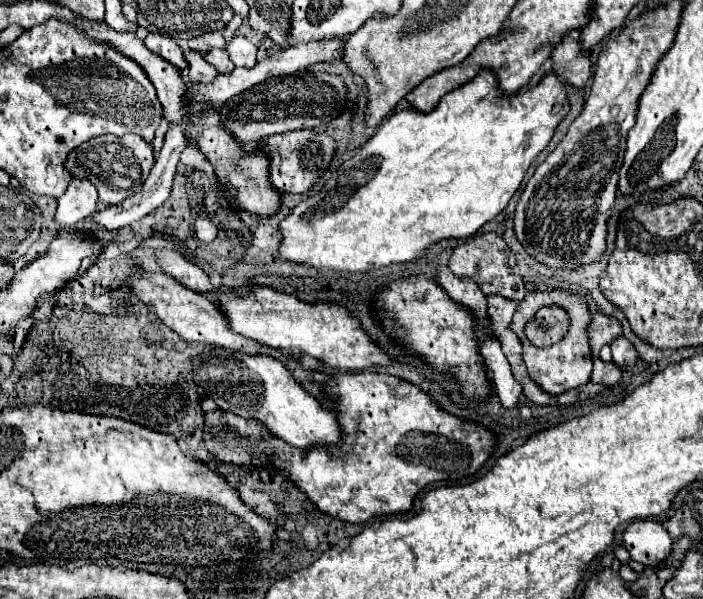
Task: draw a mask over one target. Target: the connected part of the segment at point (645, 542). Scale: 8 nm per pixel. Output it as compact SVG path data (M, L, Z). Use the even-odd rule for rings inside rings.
M636 520L624 530L624 546L630 556L642 564L666 560L672 550L672 538L656 520Z

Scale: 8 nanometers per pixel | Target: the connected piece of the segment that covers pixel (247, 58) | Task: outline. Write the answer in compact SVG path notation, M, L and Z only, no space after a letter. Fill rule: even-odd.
M234 36L230 44L226 44L226 50L230 54L230 60L236 66L244 66L244 68L252 68L258 62L258 48L246 40L244 36Z

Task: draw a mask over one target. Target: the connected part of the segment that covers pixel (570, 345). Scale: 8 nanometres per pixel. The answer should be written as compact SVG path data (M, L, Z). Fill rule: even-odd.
M550 290L550 292L528 292L526 298L518 304L518 310L512 318L512 324L510 324L510 330L522 340L522 346L524 346L524 364L528 368L528 376L548 394L552 396L558 396L558 394L564 394L572 388L578 388L582 384L586 384L590 380L590 374L592 374L592 354L590 354L590 344L588 344L588 336L586 336L586 326L590 324L590 312L588 312L588 306L582 298L566 292L566 290ZM550 304L556 304L556 306L562 306L568 316L570 316L570 332L556 344L552 344L550 348L536 348L524 334L524 326L534 320L534 314L542 308L542 306L550 306Z

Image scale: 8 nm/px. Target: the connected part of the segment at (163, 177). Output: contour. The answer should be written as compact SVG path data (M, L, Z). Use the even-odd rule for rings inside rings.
M170 124L168 132L166 132L166 140L164 140L164 148L160 150L160 154L156 154L156 162L150 170L150 176L146 178L140 194L134 194L130 198L126 198L124 202L120 202L118 206L110 206L108 210L104 212L96 212L94 214L94 220L98 224L102 224L102 228L108 228L108 230L118 230L122 226L128 226L136 220L140 220L142 216L154 212L158 206L162 206L166 202L166 198L170 196L170 190L172 190L172 180L174 180L174 172L176 172L176 164L180 160L180 152L186 148L188 140L186 140L186 134L184 134L184 126L182 124Z

